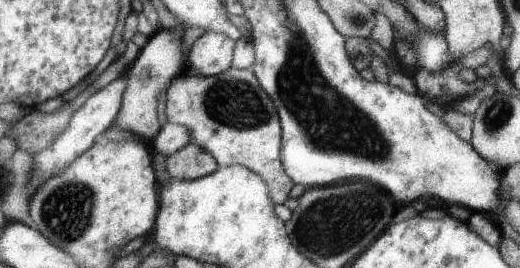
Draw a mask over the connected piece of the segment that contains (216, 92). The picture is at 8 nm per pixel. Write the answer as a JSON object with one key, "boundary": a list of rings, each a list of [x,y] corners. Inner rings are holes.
{"boundary":[[[232,66],[218,75],[190,76],[184,73],[177,75],[166,88],[165,114],[169,123],[183,125],[190,132],[190,142],[208,150],[219,167],[241,165],[259,173],[266,181],[271,200],[275,205],[283,205],[289,198],[294,186],[285,166],[281,166],[279,148],[281,148],[281,124],[278,108],[267,94],[252,69],[234,69]]]}

